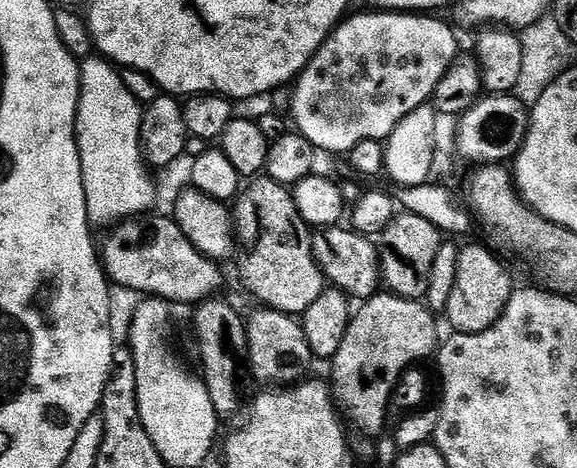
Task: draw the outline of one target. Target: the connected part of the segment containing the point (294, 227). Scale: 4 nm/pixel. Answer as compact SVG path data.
M256 178L249 184L252 185L247 185L234 200L234 232L239 247L244 247L240 280L250 295L264 303L261 305L299 317L326 287L325 276L312 252L313 229L299 212L295 195L285 185L267 178Z

